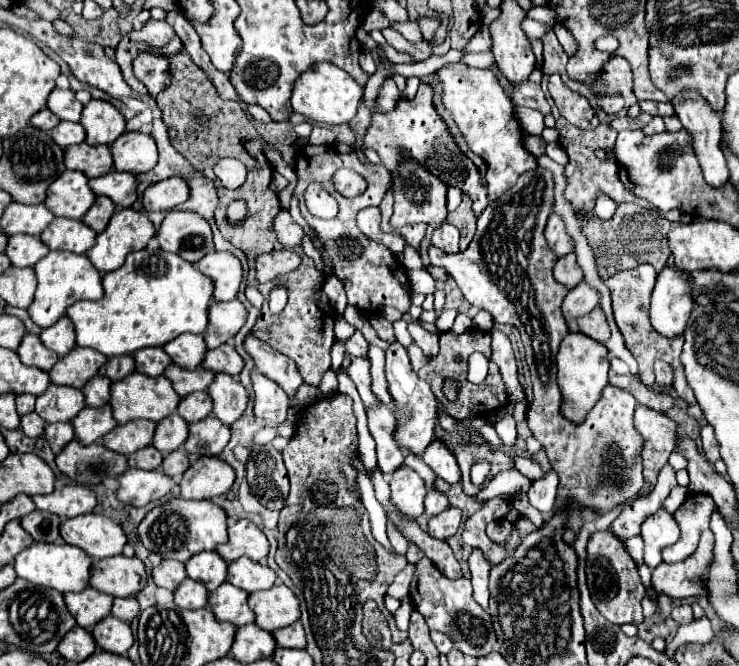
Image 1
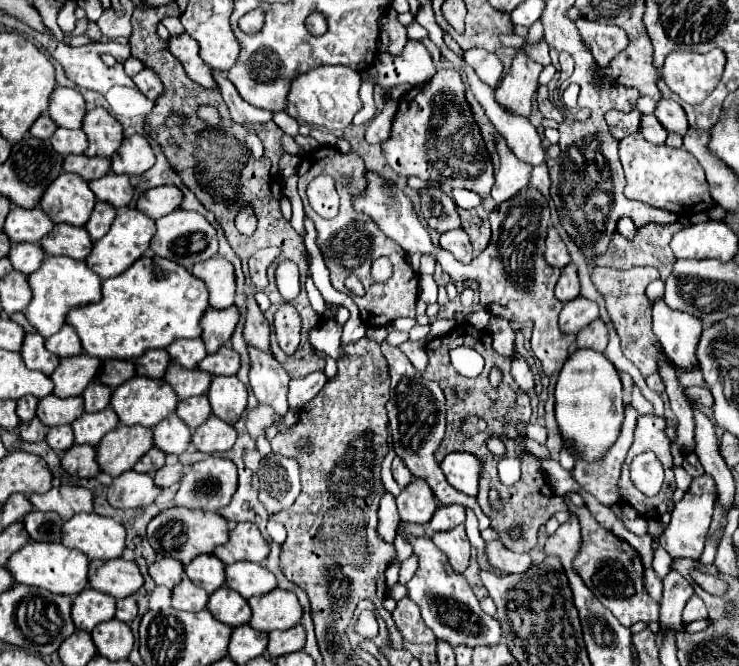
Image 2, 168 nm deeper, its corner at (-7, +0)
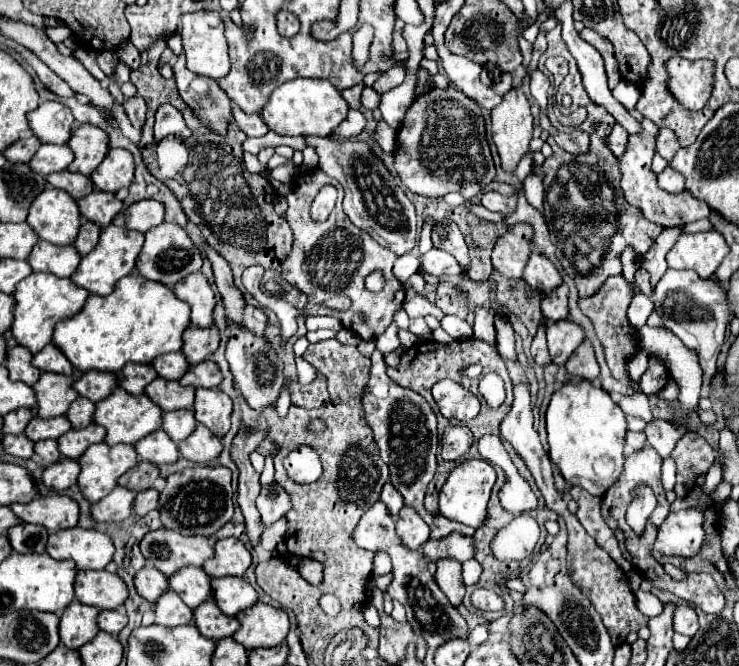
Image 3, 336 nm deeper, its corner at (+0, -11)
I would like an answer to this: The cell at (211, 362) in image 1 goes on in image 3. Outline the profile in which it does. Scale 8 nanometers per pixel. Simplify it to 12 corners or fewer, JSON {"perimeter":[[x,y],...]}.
{"perimeter":[[216,361],[192,365],[182,385],[218,387],[222,371]]}

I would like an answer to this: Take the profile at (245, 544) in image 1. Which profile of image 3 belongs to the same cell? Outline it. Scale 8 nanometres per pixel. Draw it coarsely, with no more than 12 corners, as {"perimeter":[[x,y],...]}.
{"perimeter":[[236,537],[218,541],[202,565],[210,577],[242,577],[250,551]]}

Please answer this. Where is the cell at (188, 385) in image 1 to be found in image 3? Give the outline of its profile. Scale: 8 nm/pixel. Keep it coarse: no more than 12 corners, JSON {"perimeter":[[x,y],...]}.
{"perimeter":[[154,379],[146,395],[162,409],[192,409],[194,387]]}

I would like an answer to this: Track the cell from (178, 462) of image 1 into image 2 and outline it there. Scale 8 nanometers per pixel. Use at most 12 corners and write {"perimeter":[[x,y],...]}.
{"perimeter":[[181,462],[163,466],[153,478],[159,488],[177,484],[183,476]]}

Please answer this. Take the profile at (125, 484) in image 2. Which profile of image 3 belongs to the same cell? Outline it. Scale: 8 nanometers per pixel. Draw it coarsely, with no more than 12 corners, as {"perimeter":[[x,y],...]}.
{"perimeter":[[116,487],[92,505],[96,521],[122,521],[134,511],[136,493]]}

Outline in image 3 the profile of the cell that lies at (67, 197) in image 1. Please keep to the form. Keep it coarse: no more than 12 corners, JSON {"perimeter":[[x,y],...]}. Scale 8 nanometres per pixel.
{"perimeter":[[48,185],[26,221],[40,239],[70,245],[78,237],[76,201]]}

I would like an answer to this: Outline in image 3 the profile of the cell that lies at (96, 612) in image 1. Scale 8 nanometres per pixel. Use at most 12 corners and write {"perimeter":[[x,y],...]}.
{"perimeter":[[72,601],[60,619],[62,643],[78,649],[100,631],[100,609]]}

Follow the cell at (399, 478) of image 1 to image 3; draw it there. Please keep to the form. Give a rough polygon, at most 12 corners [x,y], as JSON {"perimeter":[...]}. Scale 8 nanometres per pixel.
{"perimeter":[[402,507],[396,533],[406,547],[420,549],[430,529],[414,507]]}

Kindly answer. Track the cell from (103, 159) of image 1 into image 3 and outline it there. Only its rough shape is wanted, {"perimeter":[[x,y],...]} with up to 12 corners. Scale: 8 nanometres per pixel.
{"perimeter":[[72,171],[50,173],[46,181],[74,199],[94,191],[90,177]]}

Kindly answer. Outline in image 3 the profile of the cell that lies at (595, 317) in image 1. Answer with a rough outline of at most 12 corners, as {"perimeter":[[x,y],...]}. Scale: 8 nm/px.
{"perimeter":[[588,339],[566,361],[570,375],[594,381],[600,373]]}

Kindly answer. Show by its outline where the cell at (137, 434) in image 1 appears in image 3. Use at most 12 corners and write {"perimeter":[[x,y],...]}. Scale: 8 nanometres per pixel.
{"perimeter":[[96,443],[78,463],[82,495],[96,503],[138,463],[134,445]]}

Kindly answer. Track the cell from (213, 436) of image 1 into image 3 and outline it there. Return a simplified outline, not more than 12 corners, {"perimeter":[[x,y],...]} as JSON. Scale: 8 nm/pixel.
{"perimeter":[[198,425],[178,449],[192,463],[210,463],[222,439]]}

